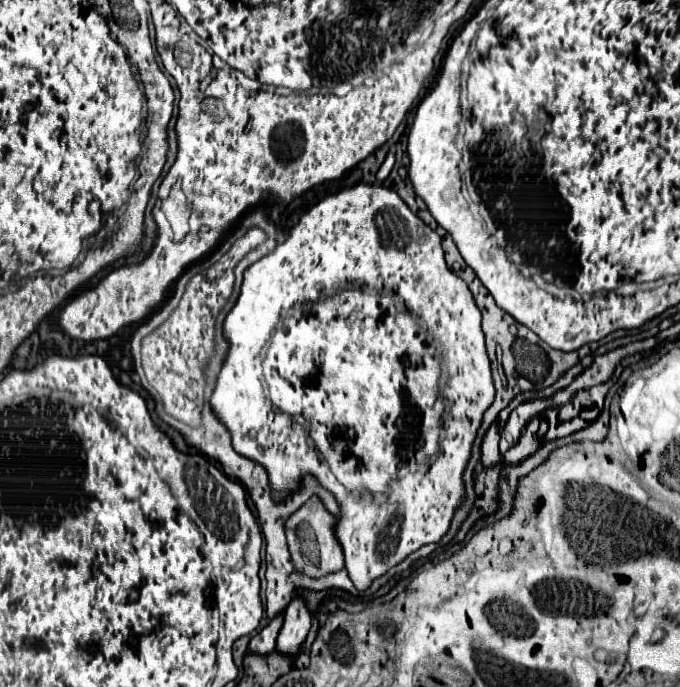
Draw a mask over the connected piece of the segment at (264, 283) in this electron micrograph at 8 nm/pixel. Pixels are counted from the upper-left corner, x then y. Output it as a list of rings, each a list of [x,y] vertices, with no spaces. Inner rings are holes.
[[[359,183],[355,187],[347,187],[333,195],[327,195],[319,203],[315,203],[289,231],[283,243],[279,243],[271,253],[263,255],[259,261],[255,261],[245,269],[237,303],[223,321],[223,337],[229,343],[229,349],[223,367],[217,375],[217,385],[209,399],[209,407],[213,415],[229,431],[233,449],[241,457],[259,463],[267,471],[273,503],[283,503],[287,497],[299,491],[307,475],[315,477],[321,487],[335,496],[341,509],[335,521],[335,539],[343,549],[345,569],[357,591],[369,589],[377,577],[385,575],[391,567],[401,563],[409,553],[417,551],[419,547],[441,541],[441,537],[449,531],[455,511],[461,507],[465,499],[463,473],[471,459],[471,447],[477,429],[481,427],[483,413],[491,407],[495,399],[495,387],[493,387],[489,357],[485,351],[485,337],[481,331],[481,311],[475,305],[469,287],[465,285],[465,281],[453,275],[451,269],[445,265],[439,235],[431,231],[415,213],[411,213],[411,209],[393,189],[383,187],[379,183],[373,185]],[[467,371],[471,373],[471,393],[463,393],[467,391],[467,385],[463,385],[463,373],[467,377]],[[299,429],[307,429],[307,439],[313,449],[309,449],[305,441],[305,433],[299,433]],[[401,467],[409,467],[409,471],[415,475],[407,473],[405,479],[397,483],[395,479]],[[439,481],[455,483],[455,487],[443,487],[443,489],[429,487],[431,483],[435,485]],[[365,495],[377,495],[377,497],[369,501],[365,499]]]

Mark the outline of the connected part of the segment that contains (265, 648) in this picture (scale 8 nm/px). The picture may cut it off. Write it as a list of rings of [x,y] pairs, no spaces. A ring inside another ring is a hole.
[[[283,615],[275,617],[273,621],[269,621],[269,625],[259,635],[255,635],[253,641],[249,641],[249,653],[263,655],[263,657],[269,655],[275,649],[275,639],[277,639],[281,623],[283,623]]]

